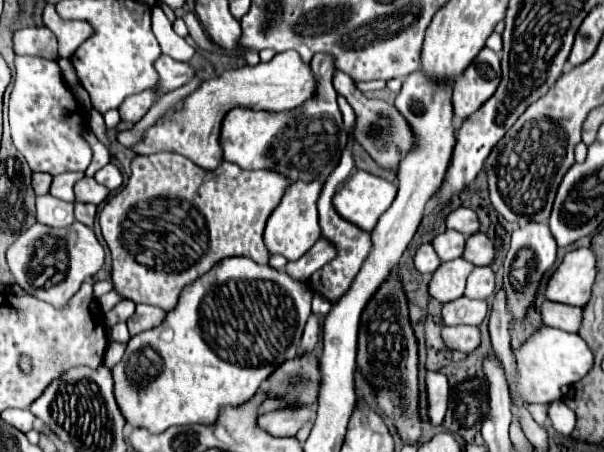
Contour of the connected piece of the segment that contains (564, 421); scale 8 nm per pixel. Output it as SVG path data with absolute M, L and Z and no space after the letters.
M556 400L550 404L550 410L548 410L548 422L554 430L558 430L560 434L572 434L574 426L576 426L576 414L562 402L562 400Z

